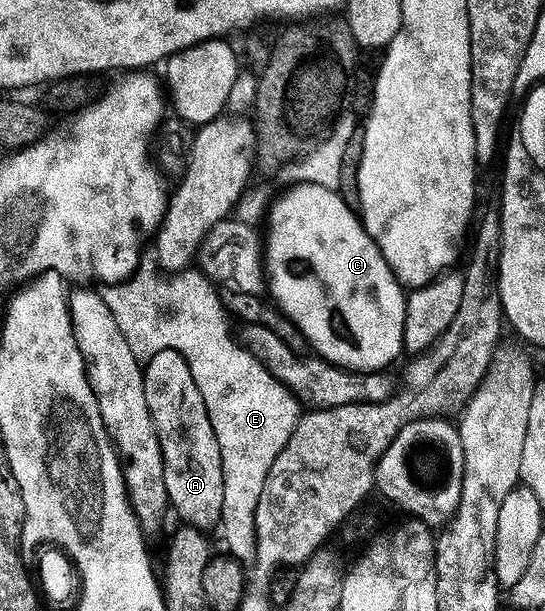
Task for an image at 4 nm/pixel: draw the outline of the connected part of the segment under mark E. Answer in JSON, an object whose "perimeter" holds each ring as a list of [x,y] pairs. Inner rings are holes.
{"perimeter":[[[183,269],[169,277],[158,275],[145,279],[142,273],[135,273],[121,283],[105,284],[100,294],[112,317],[116,317],[116,325],[120,325],[120,333],[124,333],[128,349],[132,349],[132,357],[136,357],[139,363],[145,365],[164,349],[172,349],[180,353],[184,361],[188,361],[188,369],[192,369],[192,381],[196,381],[196,389],[200,389],[200,397],[204,397],[208,421],[212,421],[216,441],[220,441],[220,461],[224,469],[224,505],[220,532],[222,531],[222,539],[226,542],[225,550],[242,565],[250,565],[254,562],[257,551],[256,505],[263,492],[264,477],[268,477],[272,461],[276,461],[280,449],[284,449],[288,437],[294,432],[300,418],[300,404],[292,392],[259,361],[257,355],[239,342],[235,332],[234,335],[230,332],[231,320],[223,308],[219,292],[201,271]],[[167,304],[170,305],[170,312],[165,315],[162,307]]]}

